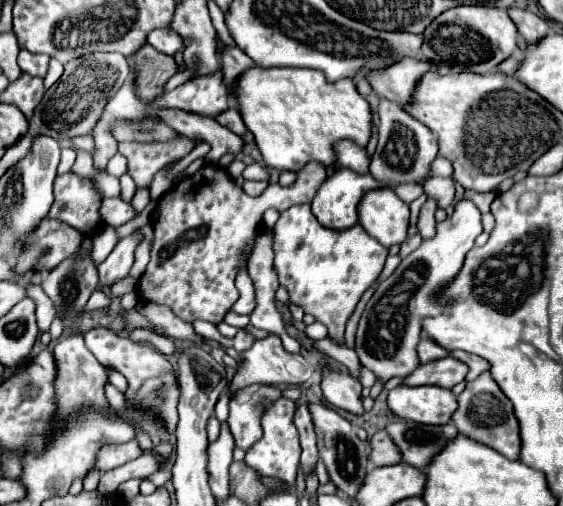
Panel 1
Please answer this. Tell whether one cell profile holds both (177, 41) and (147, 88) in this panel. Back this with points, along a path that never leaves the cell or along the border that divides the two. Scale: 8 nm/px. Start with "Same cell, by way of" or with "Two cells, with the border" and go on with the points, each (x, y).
Two cells, with the border (147, 42), (152, 47), (155, 47), (158, 51), (166, 53), (166, 55), (173, 56)

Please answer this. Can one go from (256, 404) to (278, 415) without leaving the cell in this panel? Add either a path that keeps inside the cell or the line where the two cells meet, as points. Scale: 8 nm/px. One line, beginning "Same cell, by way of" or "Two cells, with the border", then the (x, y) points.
Two cells, with the border (246, 452), (249, 451), (263, 437), (263, 419), (265, 416), (265, 412), (269, 410), (269, 408), (273, 406), (275, 402), (278, 402), (283, 397)

